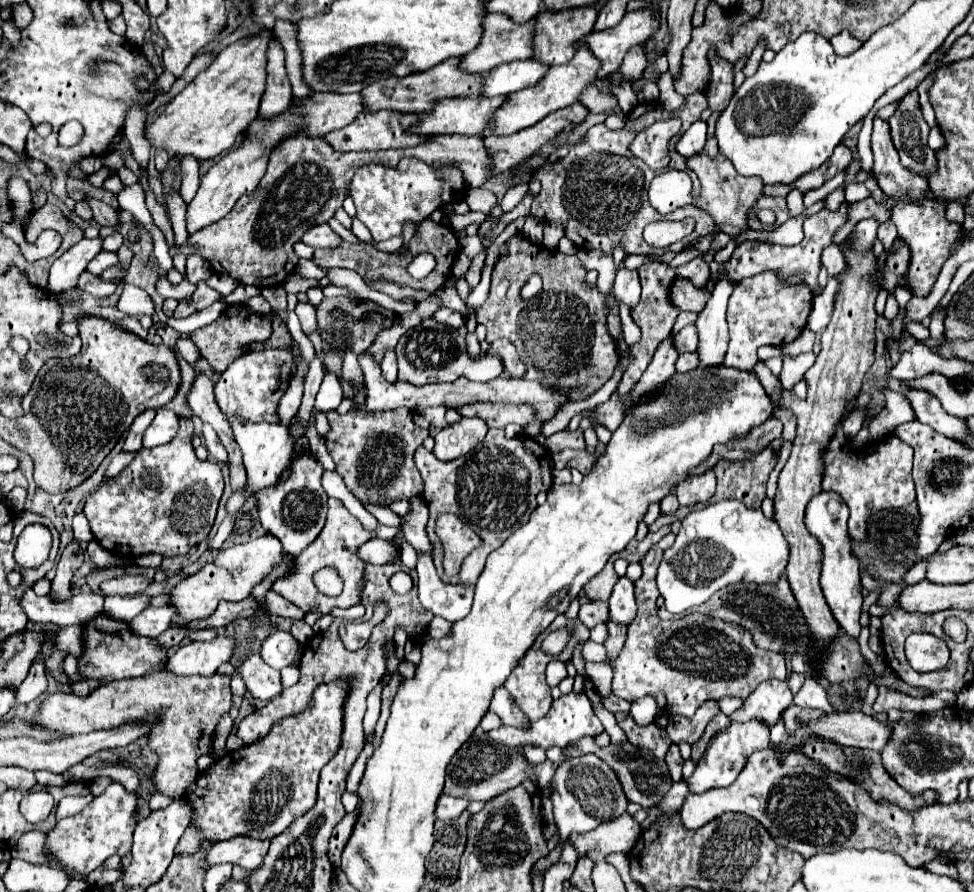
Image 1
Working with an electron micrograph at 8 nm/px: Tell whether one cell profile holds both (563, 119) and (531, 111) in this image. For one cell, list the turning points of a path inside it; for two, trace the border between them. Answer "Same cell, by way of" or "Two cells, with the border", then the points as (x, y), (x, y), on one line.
Two cells, with the border (500, 136), (507, 136), (508, 134), (518, 132), (518, 130), (525, 130), (546, 118), (552, 112), (557, 112), (562, 108), (567, 108), (581, 101)

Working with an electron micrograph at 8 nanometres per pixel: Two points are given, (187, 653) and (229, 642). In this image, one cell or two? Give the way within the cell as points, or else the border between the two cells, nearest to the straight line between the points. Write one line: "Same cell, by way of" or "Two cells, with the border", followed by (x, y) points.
Same cell, by way of (195, 647)

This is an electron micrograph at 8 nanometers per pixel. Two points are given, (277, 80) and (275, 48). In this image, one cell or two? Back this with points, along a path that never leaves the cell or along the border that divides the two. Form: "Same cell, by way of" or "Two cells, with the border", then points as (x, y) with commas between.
Same cell, by way of (276, 64)

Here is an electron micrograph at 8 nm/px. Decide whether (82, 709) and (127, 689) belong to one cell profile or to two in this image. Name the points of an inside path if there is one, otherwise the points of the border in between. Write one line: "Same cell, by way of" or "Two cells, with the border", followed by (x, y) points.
Same cell, by way of (106, 699)

